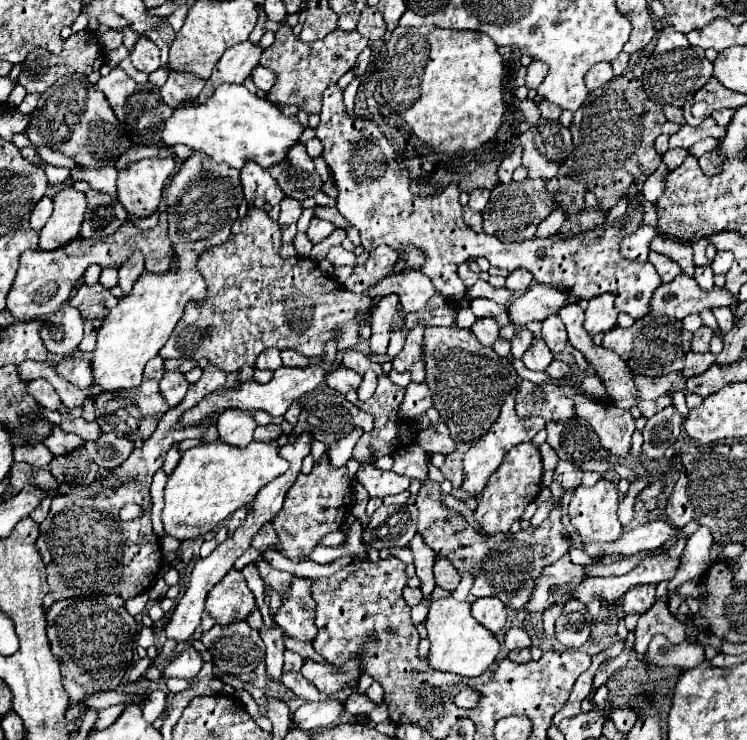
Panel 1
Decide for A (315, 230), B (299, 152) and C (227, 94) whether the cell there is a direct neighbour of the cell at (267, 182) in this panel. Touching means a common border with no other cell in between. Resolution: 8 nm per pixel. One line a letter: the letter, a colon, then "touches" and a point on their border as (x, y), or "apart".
A: apart
B: touches (276, 182)
C: touches (255, 162)

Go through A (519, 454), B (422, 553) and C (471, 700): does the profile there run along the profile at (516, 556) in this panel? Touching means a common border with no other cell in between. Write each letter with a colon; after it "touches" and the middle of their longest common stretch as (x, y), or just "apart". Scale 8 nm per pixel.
A: touches (497, 533)
B: touches (426, 543)
C: apart

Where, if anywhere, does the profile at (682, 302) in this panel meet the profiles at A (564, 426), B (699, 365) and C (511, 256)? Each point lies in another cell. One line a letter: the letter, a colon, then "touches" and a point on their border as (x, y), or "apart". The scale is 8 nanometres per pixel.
A: apart
B: apart
C: touches (651, 297)

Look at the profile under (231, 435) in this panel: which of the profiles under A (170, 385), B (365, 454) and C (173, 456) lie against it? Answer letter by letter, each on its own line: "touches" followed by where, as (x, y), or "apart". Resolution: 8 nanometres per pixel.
A: apart
B: apart
C: apart

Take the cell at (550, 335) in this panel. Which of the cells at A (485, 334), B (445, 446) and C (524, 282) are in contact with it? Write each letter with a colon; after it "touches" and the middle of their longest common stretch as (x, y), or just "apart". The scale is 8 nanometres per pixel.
A: apart
B: apart
C: apart

